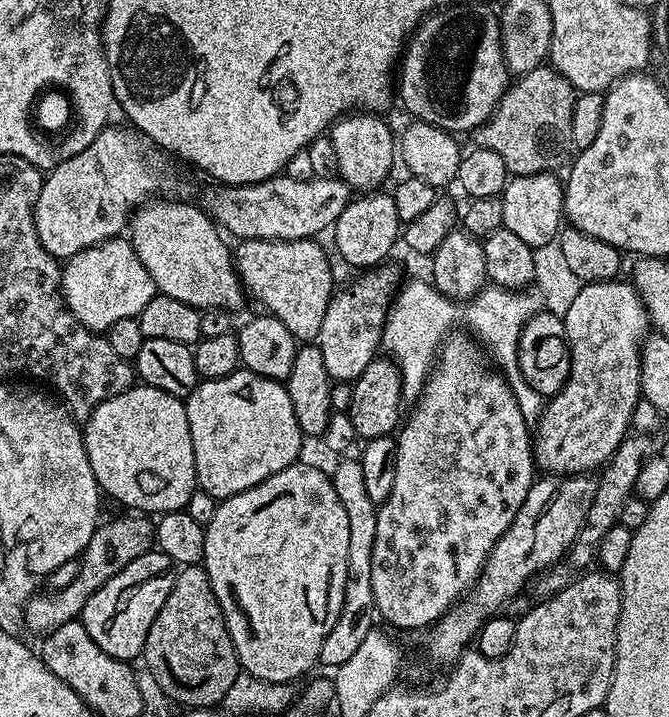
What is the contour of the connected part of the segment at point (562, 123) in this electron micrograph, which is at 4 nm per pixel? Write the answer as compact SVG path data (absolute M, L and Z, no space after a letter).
M541 66L530 70L525 76L509 83L503 98L496 106L492 117L474 133L475 147L494 150L506 162L506 170L512 176L529 176L543 172L555 173L556 167L569 159L568 152L573 151L570 134L570 118L574 118L574 102L578 93L572 83L551 66Z

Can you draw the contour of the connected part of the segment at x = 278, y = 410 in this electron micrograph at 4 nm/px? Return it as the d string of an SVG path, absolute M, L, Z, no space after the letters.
M237 370L217 380L201 380L186 398L186 418L190 422L190 442L194 442L199 491L210 494L218 502L242 494L242 490L250 490L258 482L297 463L301 459L300 447L306 443L287 387L279 380L262 378L247 370Z

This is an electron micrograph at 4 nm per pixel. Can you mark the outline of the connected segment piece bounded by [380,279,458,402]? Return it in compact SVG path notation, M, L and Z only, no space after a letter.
M427 279L412 280L409 284L407 281L396 293L396 299L388 309L388 320L384 323L380 342L387 359L398 366L405 401L415 402L420 399L440 346L455 329L452 327L456 324L456 308L457 301L441 294Z

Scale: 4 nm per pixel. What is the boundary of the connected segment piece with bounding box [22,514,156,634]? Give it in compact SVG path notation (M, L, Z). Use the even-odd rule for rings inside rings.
M144 514L124 515L128 516L120 516L117 520L106 521L105 519L97 527L87 548L79 557L78 578L74 578L74 582L70 582L70 586L44 590L44 593L40 592L32 596L22 609L24 624L30 631L47 634L58 626L77 619L80 611L86 606L86 602L90 602L90 594L94 594L94 590L98 590L103 584L110 582L110 578L114 578L114 574L118 574L123 568L130 566L130 562L134 562L134 558L153 551L156 538L153 521Z

